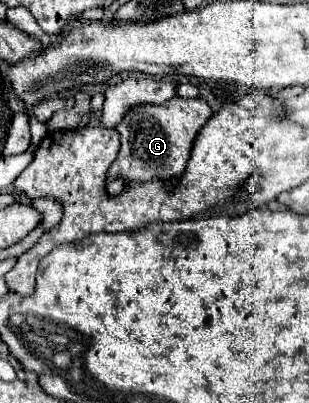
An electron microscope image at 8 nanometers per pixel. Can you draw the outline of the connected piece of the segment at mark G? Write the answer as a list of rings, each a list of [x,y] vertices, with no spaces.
[[[173,97],[161,105],[137,105],[131,107],[121,123],[117,125],[117,131],[121,135],[121,151],[115,159],[115,163],[109,169],[109,177],[123,177],[125,181],[149,181],[151,177],[165,177],[171,179],[175,175],[181,175],[185,171],[187,159],[191,155],[193,139],[203,127],[203,123],[213,115],[209,105],[195,97],[195,99],[181,99]]]

